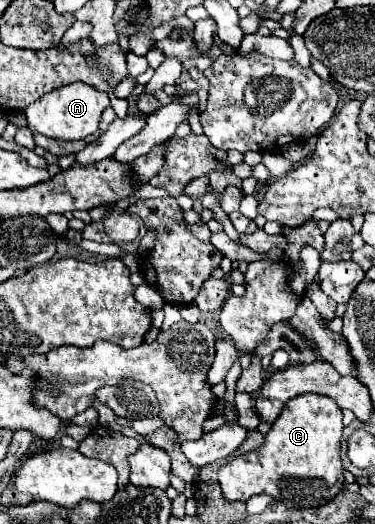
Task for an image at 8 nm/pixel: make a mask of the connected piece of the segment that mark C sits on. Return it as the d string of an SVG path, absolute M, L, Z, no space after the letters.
M317 394L289 400L281 416L265 434L263 446L231 458L219 468L219 484L227 500L247 502L255 494L269 494L287 508L315 508L331 502L343 488L339 444L343 434L339 406Z

